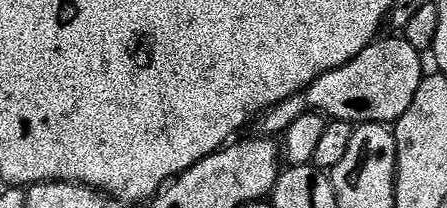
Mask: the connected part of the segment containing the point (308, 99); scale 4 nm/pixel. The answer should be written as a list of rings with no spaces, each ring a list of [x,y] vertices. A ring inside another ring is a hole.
[[[402,37],[377,38],[354,61],[318,77],[310,86],[303,88],[299,95],[292,95],[274,107],[263,112],[259,120],[265,136],[280,137],[298,121],[307,111],[319,113],[329,120],[341,119],[353,125],[361,123],[395,124],[396,120],[410,109],[410,101],[414,101],[414,93],[418,93],[418,85],[425,77],[426,68],[421,52],[414,49]]]

